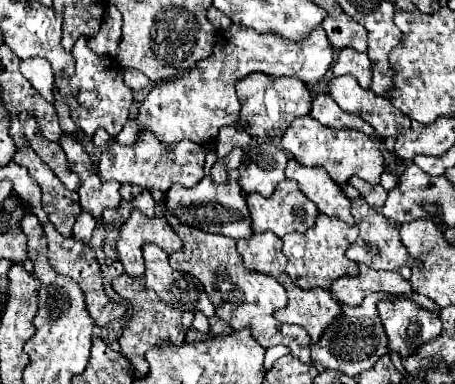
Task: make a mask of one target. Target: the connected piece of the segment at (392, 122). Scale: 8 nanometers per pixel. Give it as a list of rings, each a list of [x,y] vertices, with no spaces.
[[[334,76],[328,84],[328,94],[338,106],[350,114],[362,116],[382,136],[396,136],[400,130],[410,128],[410,120],[392,106],[390,100],[374,96],[374,92],[360,88],[354,76]]]

